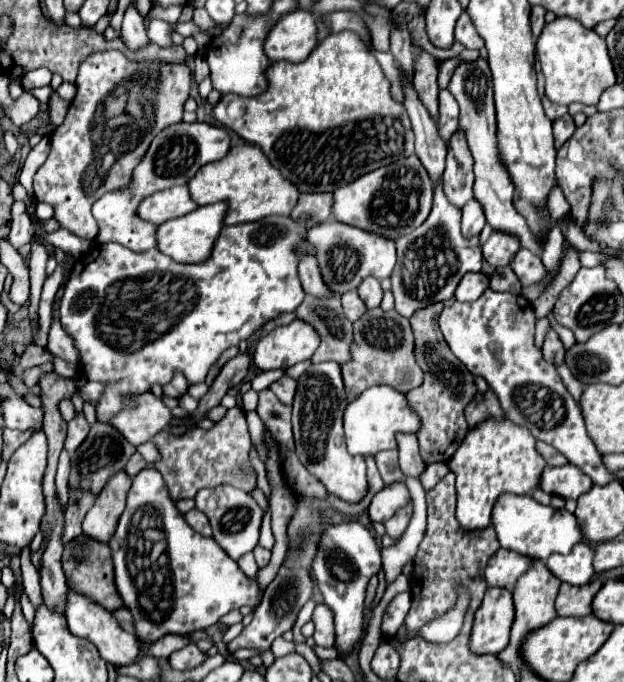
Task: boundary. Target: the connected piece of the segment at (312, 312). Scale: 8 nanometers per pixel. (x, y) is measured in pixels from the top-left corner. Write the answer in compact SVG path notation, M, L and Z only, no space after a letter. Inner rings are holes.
M306 296L296 316L310 322L322 338L320 348L312 356L312 362L334 360L338 364L344 364L350 360L354 326L352 322L348 322L348 318L344 318L340 298L320 300Z

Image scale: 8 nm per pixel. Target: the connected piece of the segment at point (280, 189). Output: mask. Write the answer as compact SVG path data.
M240 144L230 148L230 152L218 160L210 162L198 174L192 178L188 184L192 200L198 202L198 206L204 204L214 204L220 200L228 200L230 208L226 212L224 224L240 224L240 222L256 222L260 218L272 216L272 214L282 214L290 216L294 210L300 192L296 186L292 186L262 154L262 150L254 144Z

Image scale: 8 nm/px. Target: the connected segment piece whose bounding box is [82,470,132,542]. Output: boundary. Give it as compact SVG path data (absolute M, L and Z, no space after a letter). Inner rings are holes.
M124 470L120 474L114 474L108 480L108 486L104 486L104 490L98 494L94 506L88 510L82 522L84 534L100 542L110 540L116 528L116 522L126 506L126 494L130 490L130 482L132 480Z

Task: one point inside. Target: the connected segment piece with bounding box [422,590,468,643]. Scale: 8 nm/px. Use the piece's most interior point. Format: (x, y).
(446, 627)

